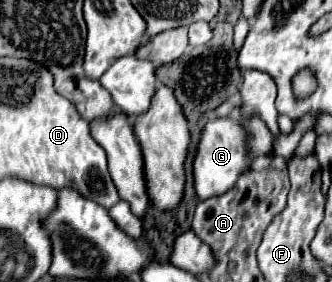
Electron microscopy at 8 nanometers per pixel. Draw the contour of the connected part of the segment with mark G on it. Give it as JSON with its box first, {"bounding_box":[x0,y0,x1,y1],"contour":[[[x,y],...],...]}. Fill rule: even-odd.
{"bounding_box":[192,118,250,200],"contour":[[[214,118],[208,120],[202,128],[200,142],[196,148],[192,174],[194,174],[194,190],[198,200],[206,200],[212,196],[224,194],[224,190],[230,190],[236,182],[236,178],[248,170],[250,160],[244,152],[244,130],[234,118]]]}

